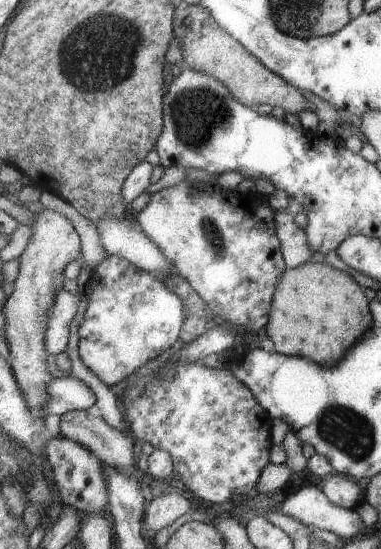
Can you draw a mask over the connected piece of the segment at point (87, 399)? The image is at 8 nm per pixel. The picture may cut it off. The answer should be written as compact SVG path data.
M64 376L48 382L48 398L44 402L44 410L48 414L62 416L74 410L86 410L96 404L96 394L92 388L76 377Z

